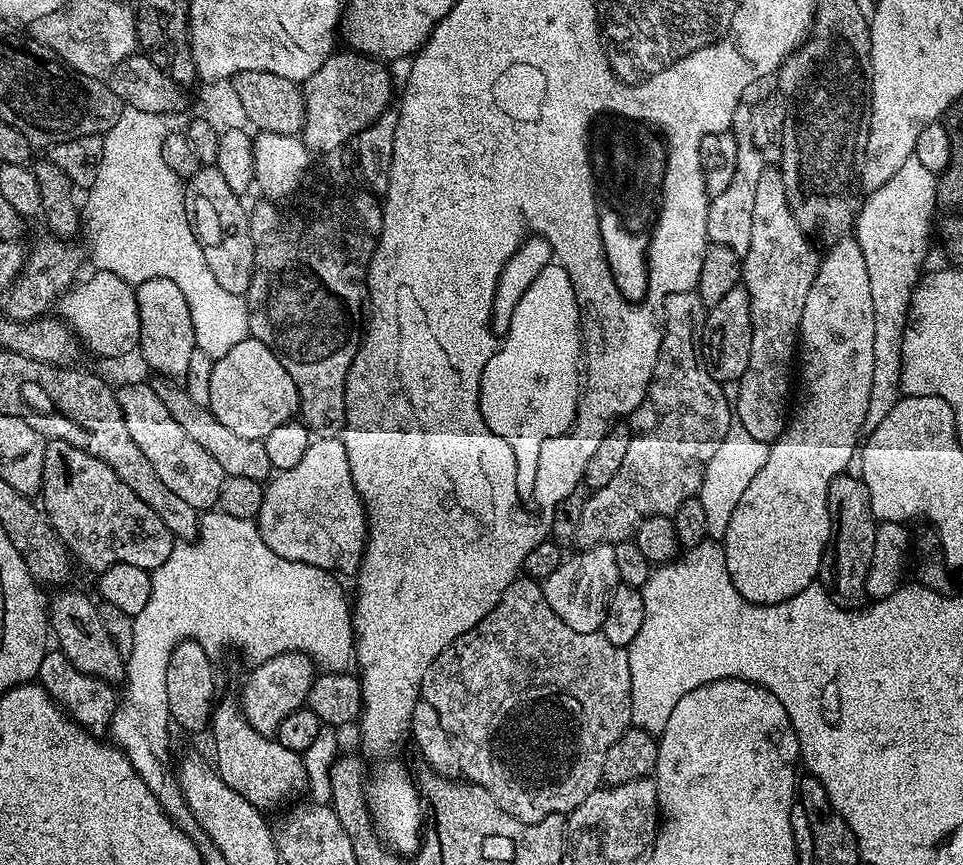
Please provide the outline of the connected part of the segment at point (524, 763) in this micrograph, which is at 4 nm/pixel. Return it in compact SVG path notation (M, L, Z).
M518 578L502 594L498 606L478 622L466 634L462 634L426 670L420 687L421 697L438 710L438 718L442 718L442 730L450 734L450 742L454 742L454 750L458 750L458 762L461 773L471 783L482 786L494 794L494 798L514 818L522 822L538 822L547 816L564 816L573 812L579 804L586 802L586 798L595 788L601 787L604 779L604 763L606 762L606 750L622 738L624 731L632 724L632 703L630 702L630 662L628 661L627 648L614 646L610 638L606 638L603 631L590 634L578 634L578 630L570 630L554 610L550 610L550 602L546 602L546 594L543 587L535 579Z

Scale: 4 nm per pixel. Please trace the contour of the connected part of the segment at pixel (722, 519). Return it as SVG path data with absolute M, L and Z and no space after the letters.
M734 426L726 434L722 446L718 446L718 454L710 458L706 466L706 474L702 478L698 499L702 502L702 510L706 514L706 526L711 539L717 542L723 541L726 526L730 526L730 518L738 502L742 502L742 494L746 494L750 482L754 482L758 470L766 466L768 449L769 445L758 442L758 438L748 434L744 428Z

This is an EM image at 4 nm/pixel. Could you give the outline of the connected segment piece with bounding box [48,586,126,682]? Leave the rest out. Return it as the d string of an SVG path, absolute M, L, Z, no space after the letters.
M72 586L53 592L56 593L51 593L48 602L48 619L51 631L54 633L55 643L56 640L60 643L57 644L59 651L64 652L66 658L70 658L70 662L74 662L74 666L78 666L78 670L82 670L82 674L98 676L101 680L109 682L123 681L126 676L126 660L125 657L118 654L118 646L114 646L114 642L110 642L110 634L106 634L106 625L102 622L102 614L97 601L95 599L92 601L84 592L75 592Z

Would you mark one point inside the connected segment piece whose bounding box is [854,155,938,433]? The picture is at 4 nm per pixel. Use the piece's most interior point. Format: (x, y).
(892, 226)

